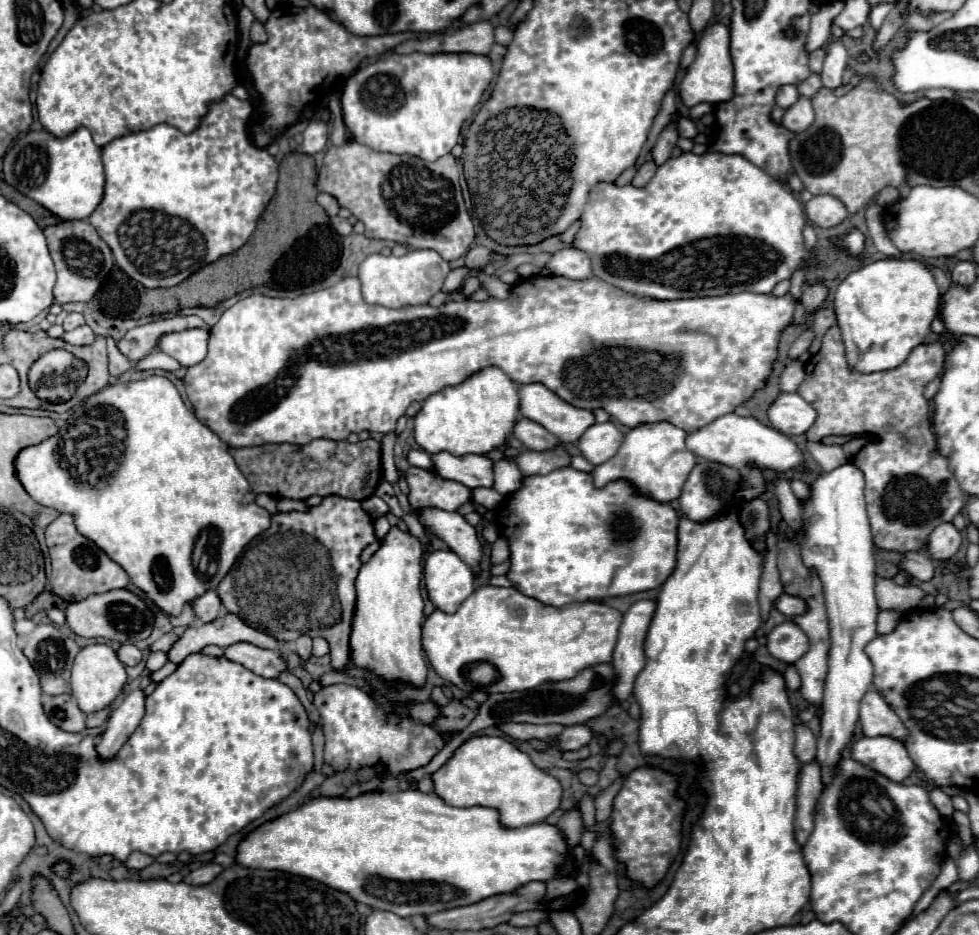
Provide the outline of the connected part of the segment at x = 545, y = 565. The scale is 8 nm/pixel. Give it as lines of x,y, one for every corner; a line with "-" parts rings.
563,466
549,474
525,476
521,480
521,488
511,492
495,510
497,532
509,542
511,564
505,576
521,594
539,598
545,606
555,608
563,608
573,602
603,600
609,596
627,596
661,588
675,568
677,524
679,514
671,504
657,502
637,492
623,478
597,488
589,472
575,470
573,466

